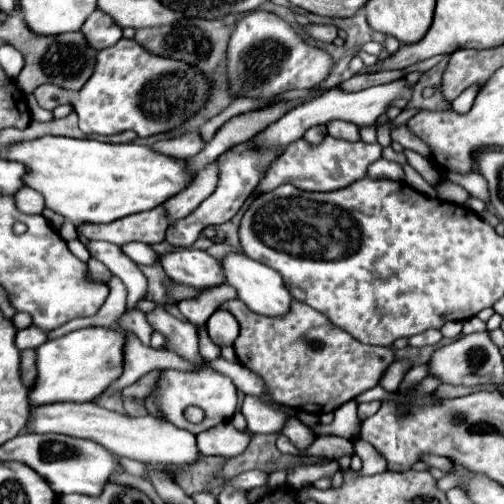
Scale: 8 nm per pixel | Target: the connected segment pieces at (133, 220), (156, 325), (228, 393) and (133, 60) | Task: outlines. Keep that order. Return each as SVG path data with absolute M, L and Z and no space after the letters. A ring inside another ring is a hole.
M157 206L149 212L125 216L111 224L83 224L81 234L87 240L105 240L119 246L127 242L157 244L165 240L167 226L167 214L163 212L163 206Z
M157 304L151 312L147 312L147 320L151 320L151 328L161 332L167 338L167 348L185 360L199 362L203 360L199 354L199 338L197 330L191 322L183 322L171 316L161 304Z
M201 368L197 372L163 370L161 380L153 390L153 396L159 402L161 412L165 414L165 418L171 424L175 424L179 428L185 428L185 430L189 430L193 434L209 430L209 428L213 428L213 426L217 426L221 422L229 422L233 418L233 414L235 414L235 408L237 408L237 388L235 388L235 384L227 376L223 376L219 372L213 372L209 368ZM187 406L199 406L205 412L203 422L199 422L199 424L187 422L185 416L183 416Z
M121 38L115 46L105 48L97 54L95 72L91 80L79 90L75 100L75 112L79 116L79 128L85 134L117 134L123 130L133 130L137 132L137 136L147 138L159 132L167 132L193 116L205 104L207 94L207 78L197 68L179 60L153 56L151 52L145 52L145 48L141 48L135 40Z

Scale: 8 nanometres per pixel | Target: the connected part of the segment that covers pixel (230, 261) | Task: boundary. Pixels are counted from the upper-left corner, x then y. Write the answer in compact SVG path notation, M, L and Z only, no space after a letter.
M231 252L231 254L223 256L221 266L223 266L225 282L237 290L237 298L243 300L253 312L265 314L265 316L283 316L289 312L291 294L283 286L283 278L279 276L279 272L259 264L257 260L251 260L249 256L245 256L241 252Z

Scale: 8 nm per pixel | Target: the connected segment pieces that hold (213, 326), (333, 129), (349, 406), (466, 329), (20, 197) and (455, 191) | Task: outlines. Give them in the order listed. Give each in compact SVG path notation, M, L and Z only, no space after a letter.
M219 308L207 320L207 332L217 346L233 346L235 338L239 336L239 324L231 312Z
M333 120L327 124L327 130L335 138L343 138L343 140L351 140L351 142L359 140L359 126L355 126L351 122Z
M351 400L351 402L347 402L335 410L333 424L329 424L329 426L315 424L313 432L317 436L333 434L333 436L341 436L347 440L355 440L359 436L359 428L361 428L361 420L357 418L357 402Z
M472 317L471 319L467 319L467 320L468 321L465 321L463 323L463 328L462 328L463 335L487 330L486 323L481 321L479 318Z
M21 188L15 194L15 200L17 200L17 208L21 212L27 212L27 214L41 214L45 208L43 196L33 188Z
M443 180L439 184L435 184L435 190L437 190L437 196L445 202L453 202L453 204L465 204L465 200L469 198L469 192L465 188L461 188L459 184L455 182L449 182L449 180Z

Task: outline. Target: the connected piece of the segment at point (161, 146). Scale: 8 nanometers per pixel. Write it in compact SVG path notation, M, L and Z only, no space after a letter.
M197 130L185 132L181 136L175 138L167 138L167 140L159 140L153 144L153 150L171 156L171 158L179 158L179 160L187 160L195 154L199 154L203 150L205 142L201 138L201 134Z

